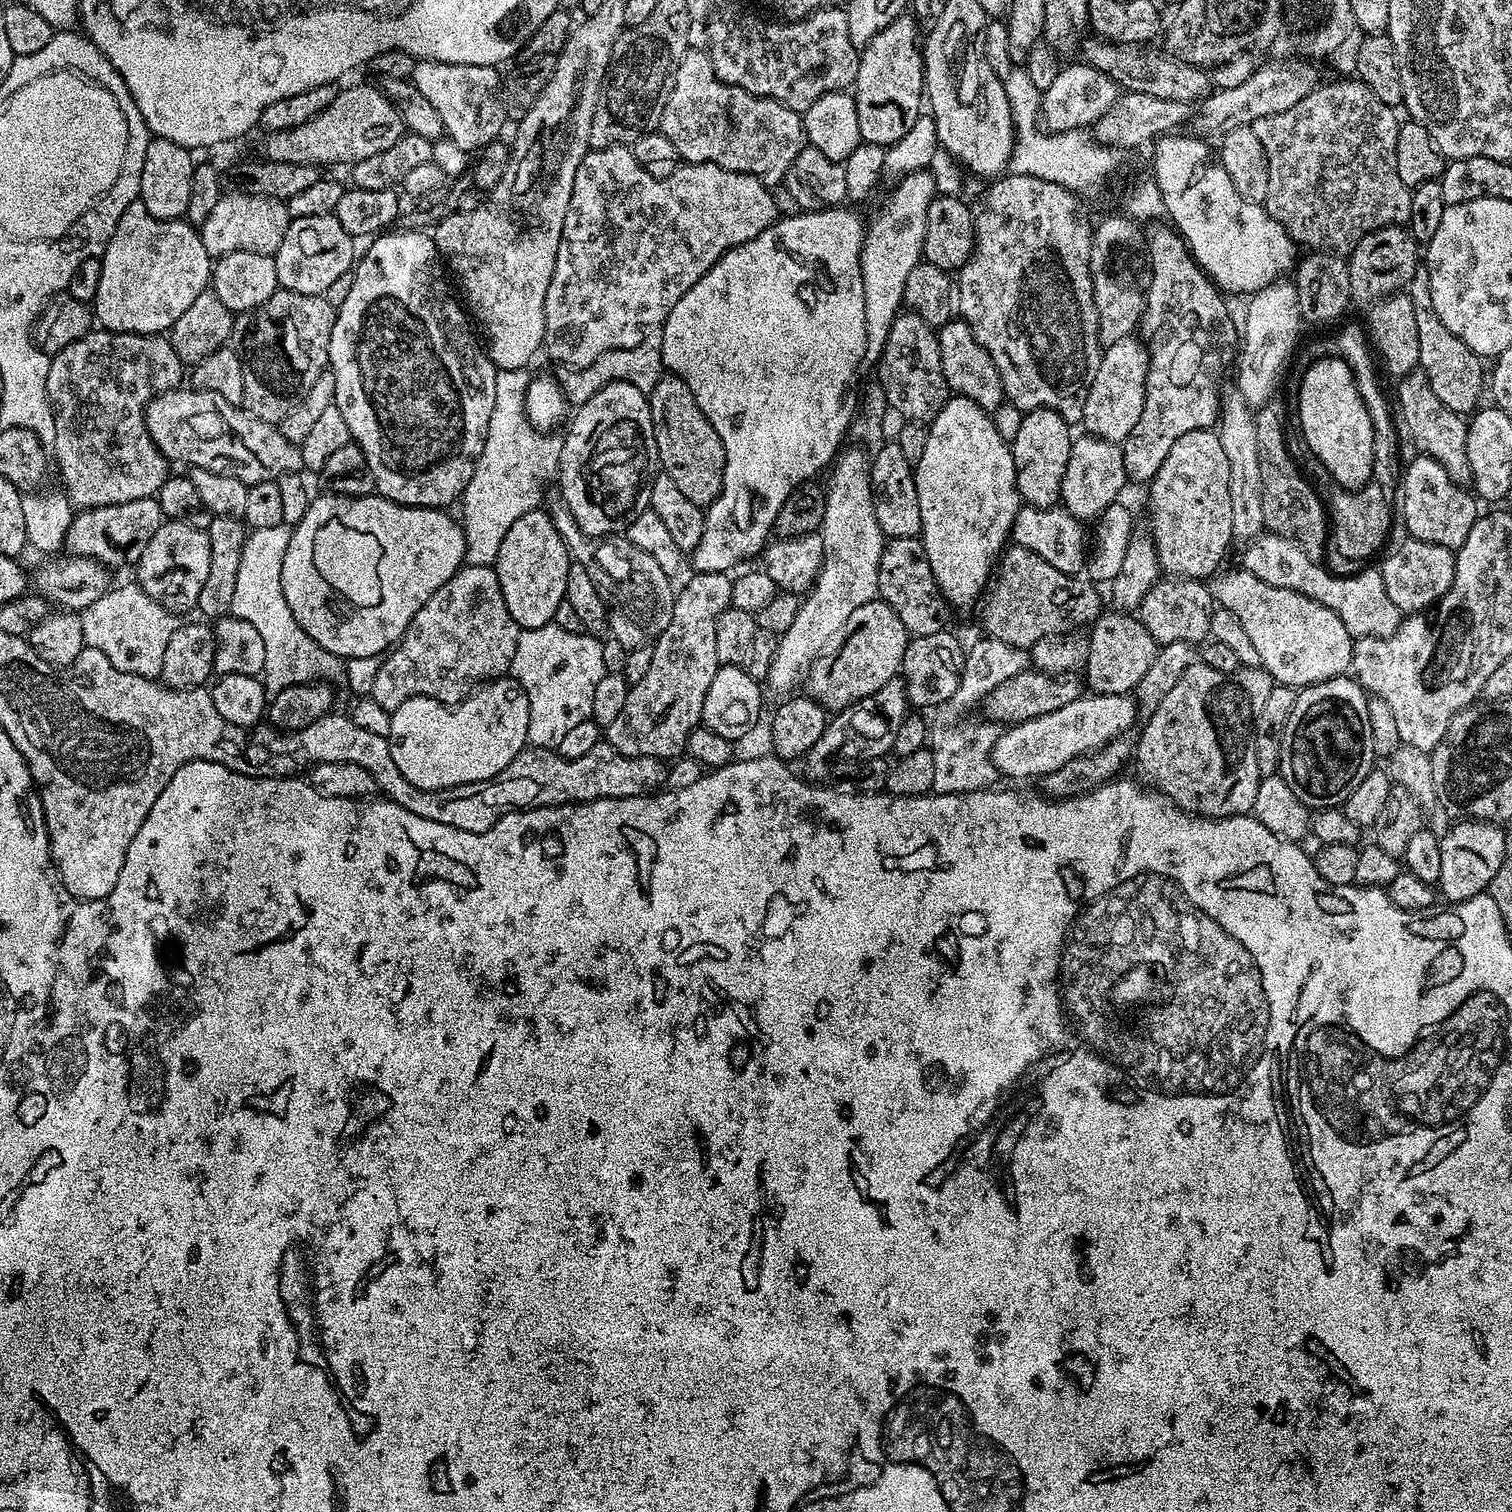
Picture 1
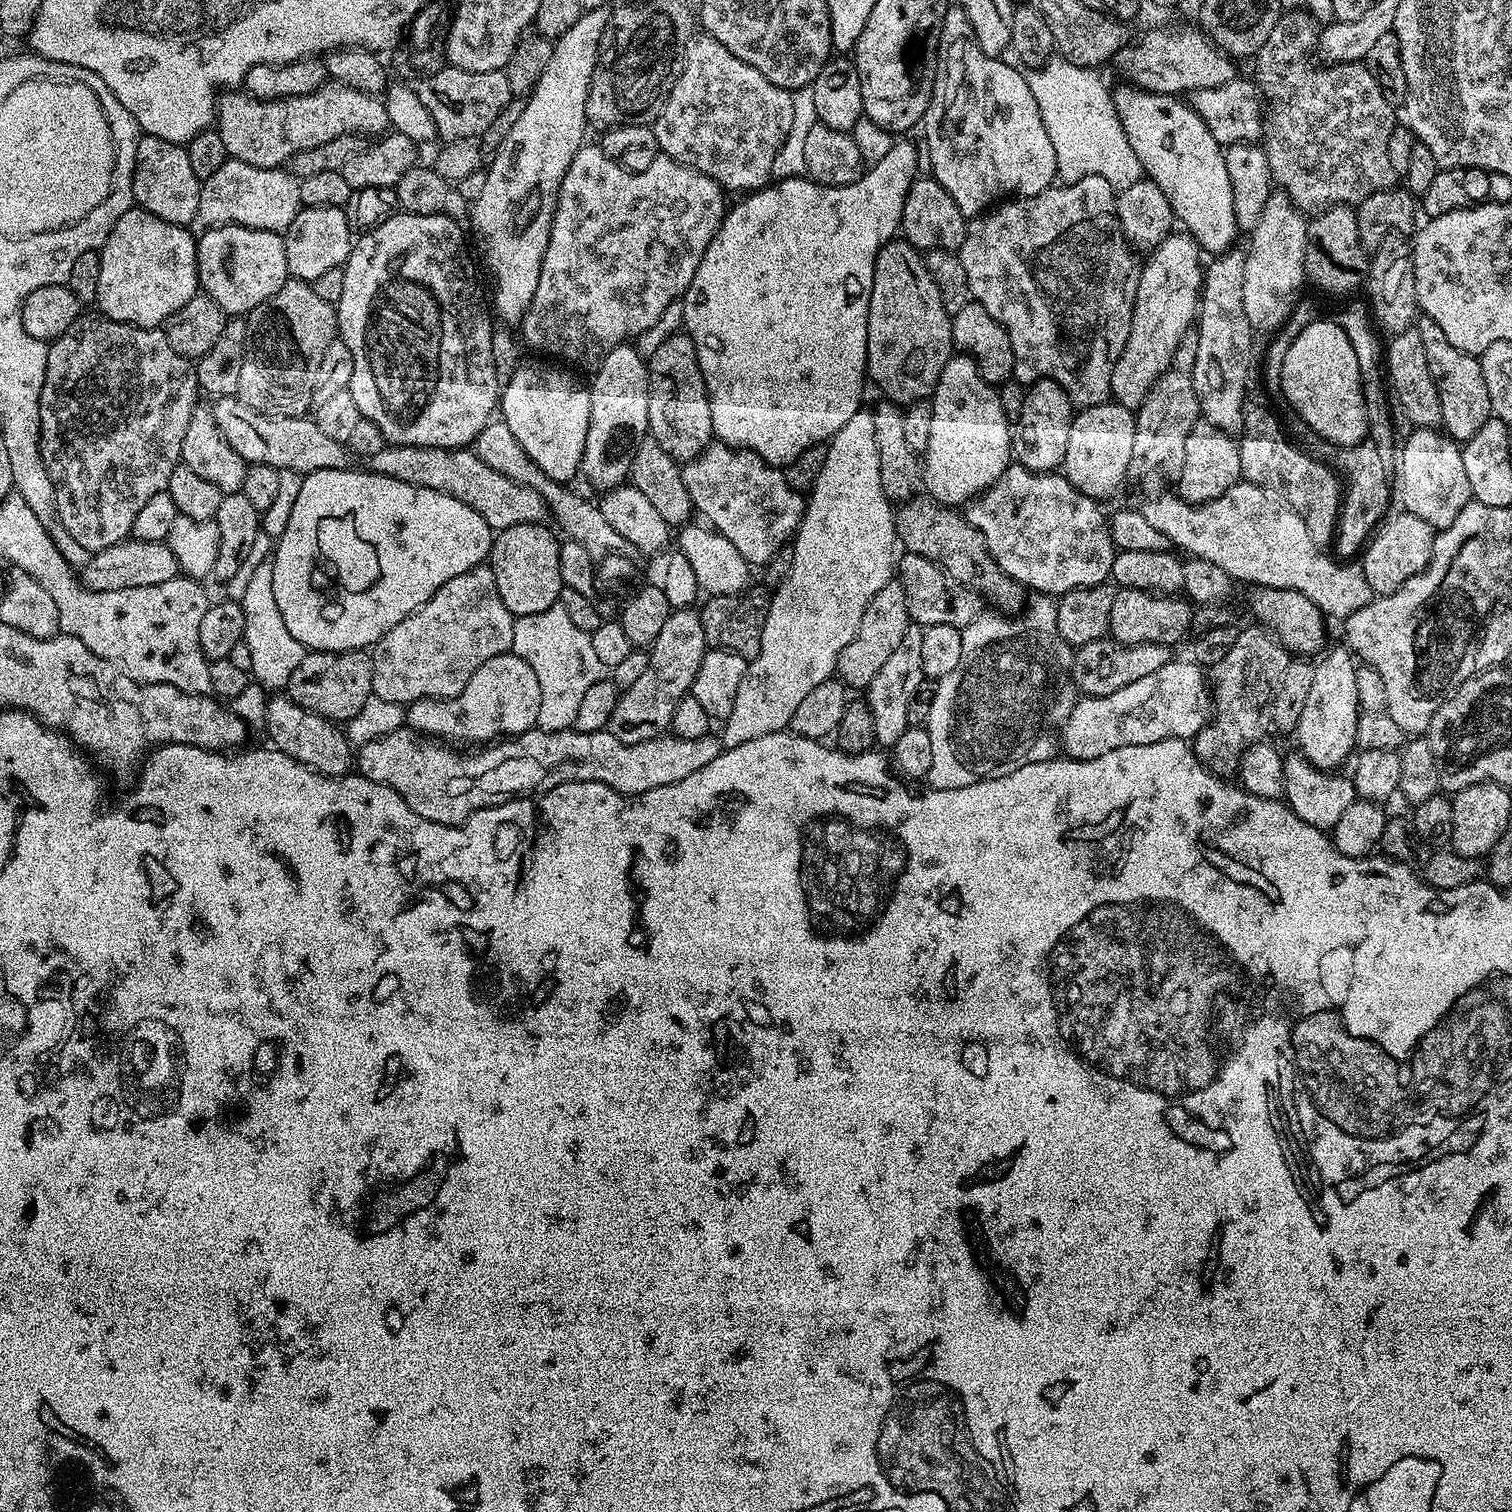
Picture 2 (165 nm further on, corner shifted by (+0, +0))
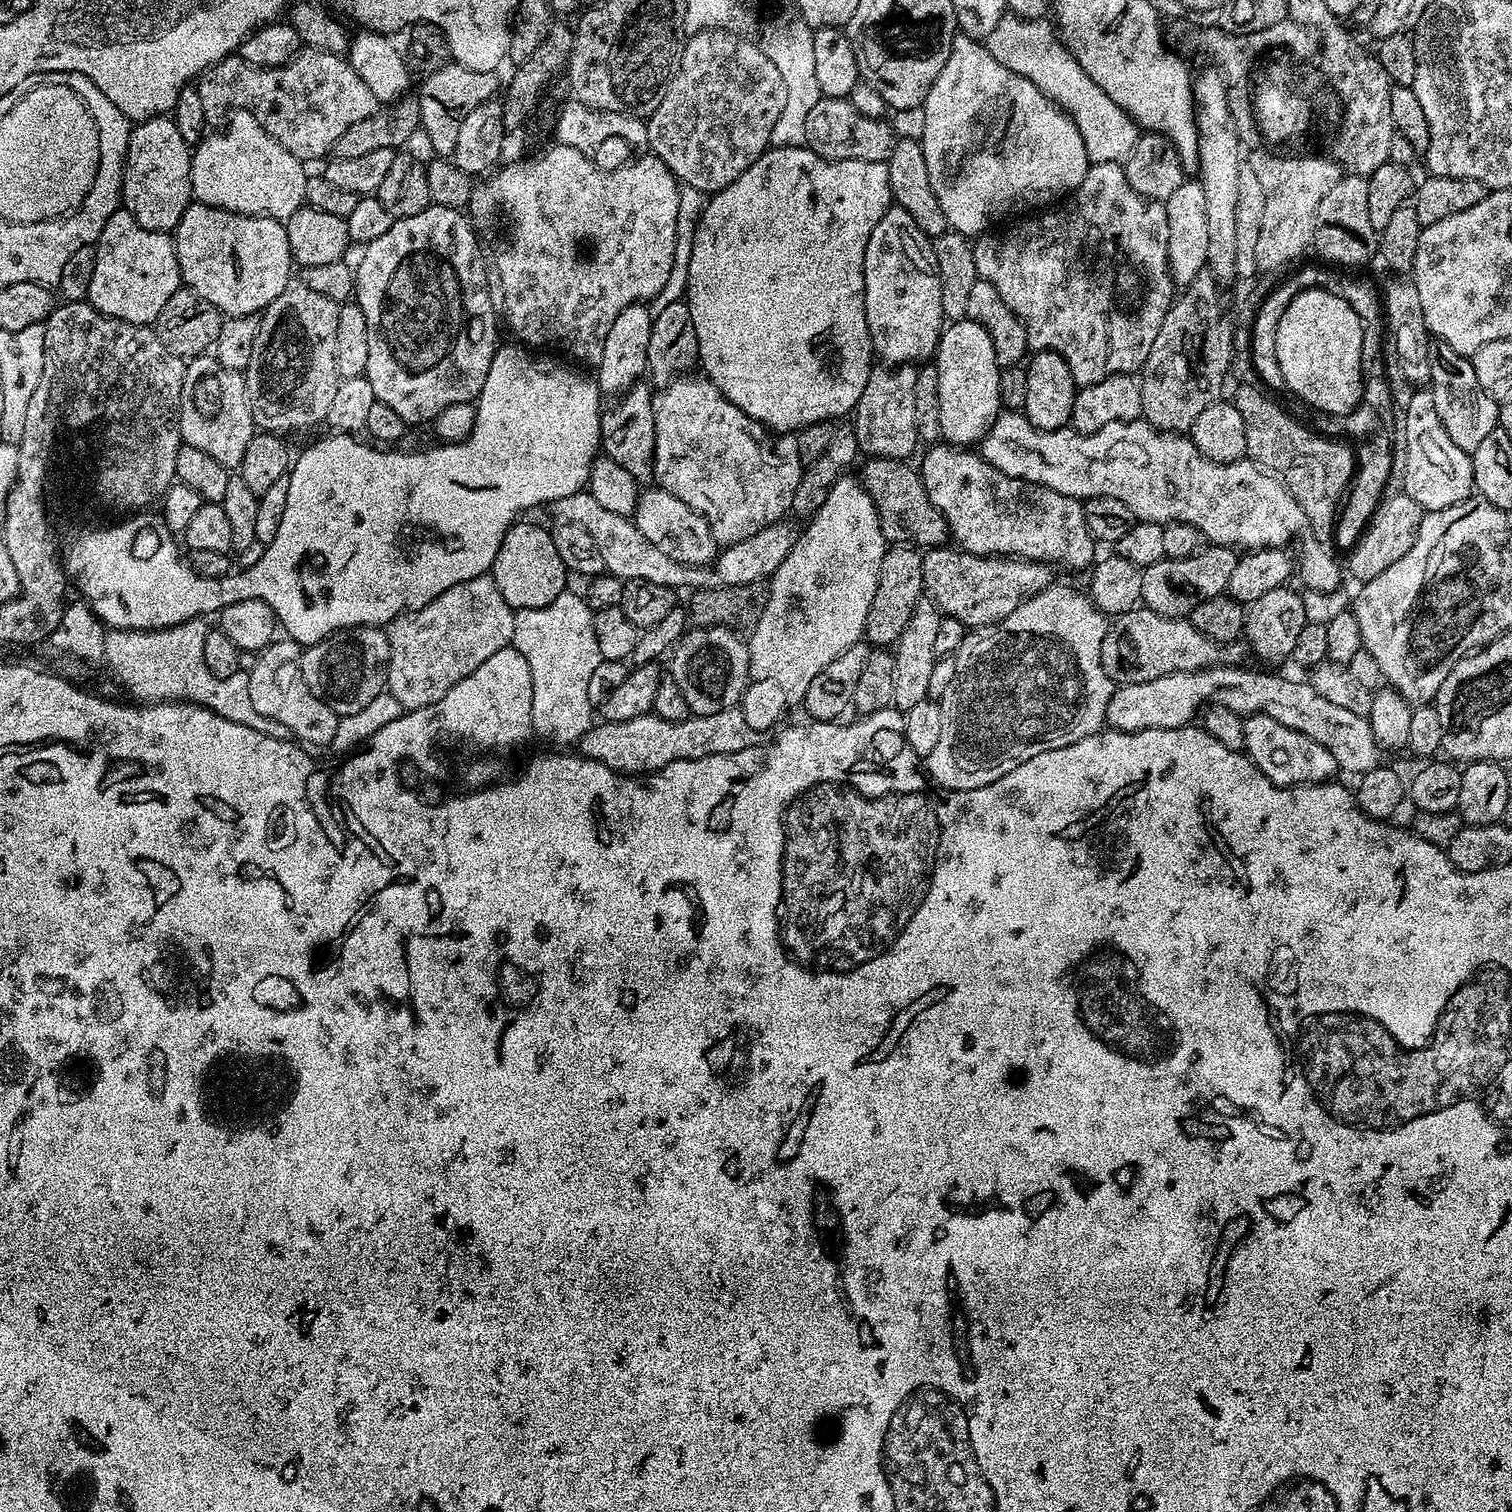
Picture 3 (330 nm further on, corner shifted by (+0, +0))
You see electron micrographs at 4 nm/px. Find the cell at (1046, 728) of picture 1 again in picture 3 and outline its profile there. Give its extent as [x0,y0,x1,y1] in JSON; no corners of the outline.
[1104,664,1382,774]

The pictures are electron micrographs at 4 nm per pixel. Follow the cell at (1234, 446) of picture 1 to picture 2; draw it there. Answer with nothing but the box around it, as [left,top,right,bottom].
[1192,250,1254,434]

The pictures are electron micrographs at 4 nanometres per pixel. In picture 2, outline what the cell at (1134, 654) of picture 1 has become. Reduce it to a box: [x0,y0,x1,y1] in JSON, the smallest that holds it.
[1108,588,1193,646]

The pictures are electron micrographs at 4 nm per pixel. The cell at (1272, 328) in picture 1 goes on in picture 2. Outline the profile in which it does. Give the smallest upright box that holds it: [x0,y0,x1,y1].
[1242,190,1308,334]

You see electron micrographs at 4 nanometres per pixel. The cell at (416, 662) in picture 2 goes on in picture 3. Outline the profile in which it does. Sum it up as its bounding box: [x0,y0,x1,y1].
[386,574,515,710]

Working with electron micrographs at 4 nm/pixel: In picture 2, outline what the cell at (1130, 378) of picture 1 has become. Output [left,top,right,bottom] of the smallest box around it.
[1110,230,1202,409]

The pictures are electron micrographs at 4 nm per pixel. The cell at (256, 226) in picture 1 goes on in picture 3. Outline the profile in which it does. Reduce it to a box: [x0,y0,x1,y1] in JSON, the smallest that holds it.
[190,111,309,222]

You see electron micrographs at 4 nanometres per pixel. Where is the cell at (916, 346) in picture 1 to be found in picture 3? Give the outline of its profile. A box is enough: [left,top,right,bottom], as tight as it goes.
[864,207,946,365]

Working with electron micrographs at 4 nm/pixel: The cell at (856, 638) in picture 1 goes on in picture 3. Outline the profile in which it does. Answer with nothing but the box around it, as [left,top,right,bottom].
[863,544,925,646]

